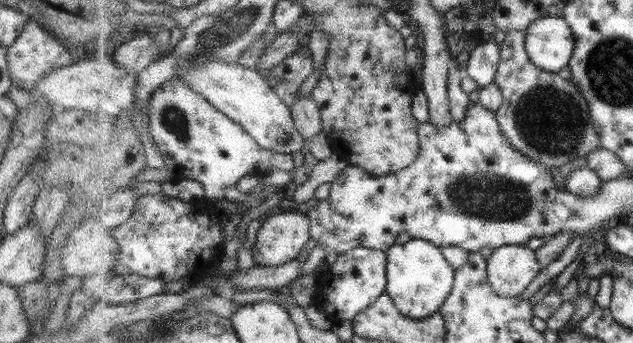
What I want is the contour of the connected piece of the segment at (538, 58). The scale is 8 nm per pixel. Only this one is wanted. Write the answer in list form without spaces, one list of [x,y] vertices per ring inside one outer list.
[[[564,16],[539,18],[532,22],[526,34],[526,49],[536,67],[558,74],[569,67],[577,39]]]

